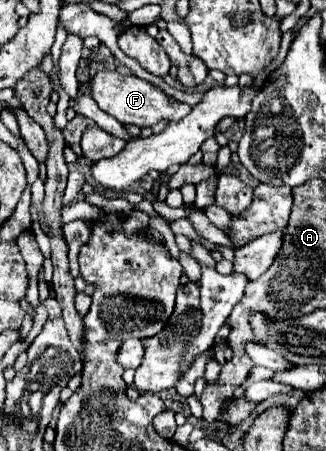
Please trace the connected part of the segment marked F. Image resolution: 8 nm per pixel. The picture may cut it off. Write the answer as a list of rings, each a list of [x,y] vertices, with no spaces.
[[[101,70],[93,76],[91,80],[91,90],[93,90],[93,98],[99,104],[101,110],[105,110],[107,114],[111,114],[113,118],[117,118],[121,124],[137,124],[137,126],[155,126],[157,122],[173,122],[173,120],[181,120],[183,116],[187,116],[191,112],[191,106],[185,102],[179,102],[177,98],[165,94],[161,88],[153,86],[147,80],[141,80],[133,74],[125,76],[119,72],[107,72]]]

